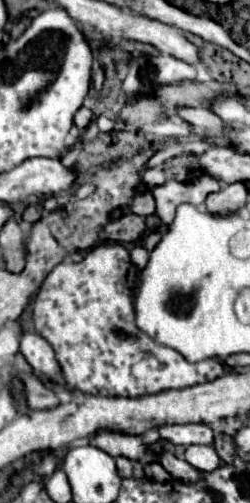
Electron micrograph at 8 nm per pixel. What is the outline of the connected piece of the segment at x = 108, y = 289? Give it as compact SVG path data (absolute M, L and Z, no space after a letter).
M101 243L85 253L79 263L59 263L39 287L33 301L35 333L49 341L61 373L71 389L103 397L141 397L167 389L185 389L225 375L217 359L189 363L175 349L159 345L137 329L133 293L137 269L119 243Z

